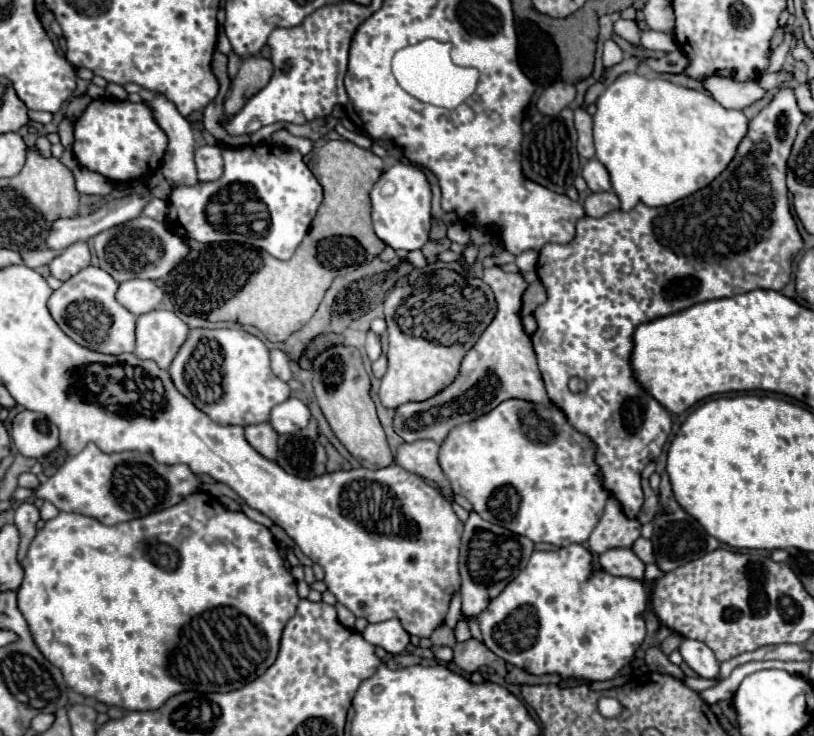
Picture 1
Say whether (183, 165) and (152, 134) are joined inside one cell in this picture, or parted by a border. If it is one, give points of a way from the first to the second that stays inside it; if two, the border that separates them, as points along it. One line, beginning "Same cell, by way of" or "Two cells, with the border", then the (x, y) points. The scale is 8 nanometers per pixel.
Two cells, with the border (143, 102), (152, 109), (158, 125), (168, 136), (168, 148), (162, 159), (161, 166), (159, 166), (159, 170)

